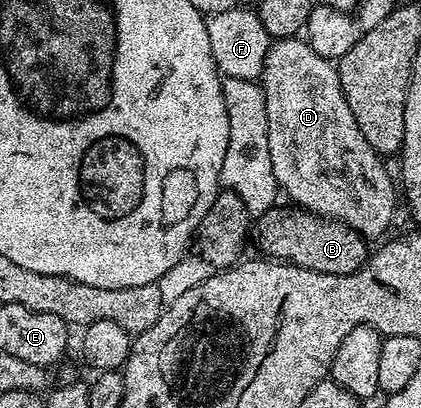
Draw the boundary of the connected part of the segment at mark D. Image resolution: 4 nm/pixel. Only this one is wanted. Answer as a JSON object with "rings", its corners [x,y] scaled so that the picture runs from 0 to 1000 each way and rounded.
{"rings":[[[713,91],[660,93],[646,105],[632,132],[632,152],[625,157],[615,201],[627,213],[632,230],[637,370],[644,382],[644,402],[651,407],[653,441],[672,468],[675,483],[679,475],[689,485],[679,485],[689,498],[703,500],[717,515],[732,515],[736,525],[748,525],[758,534],[824,549],[846,574],[855,574],[869,588],[888,588],[886,583],[895,581],[903,586],[907,581],[903,574],[931,549],[933,532],[943,525],[948,456],[936,429],[931,436],[922,412],[905,400],[912,397],[907,380],[886,368],[881,353],[872,353],[862,324],[853,324],[853,304],[843,304],[843,284],[834,284],[834,265],[815,235],[815,216],[805,206],[798,159],[784,145],[758,137],[734,115],[732,100],[717,98]]]}

